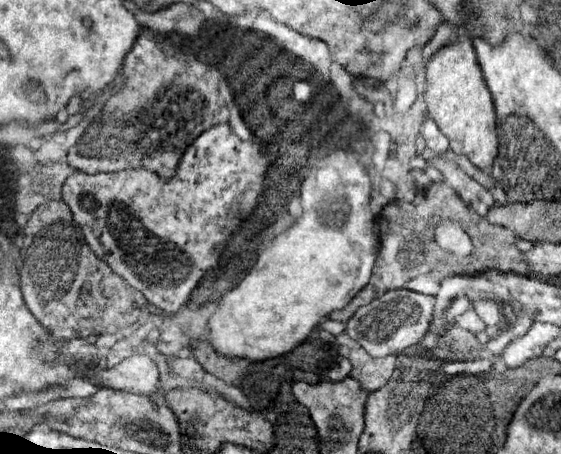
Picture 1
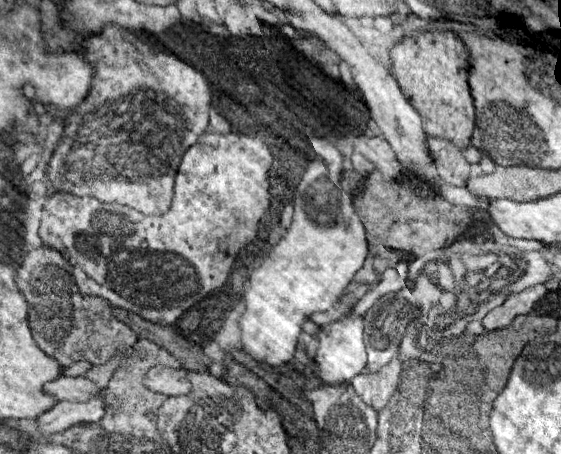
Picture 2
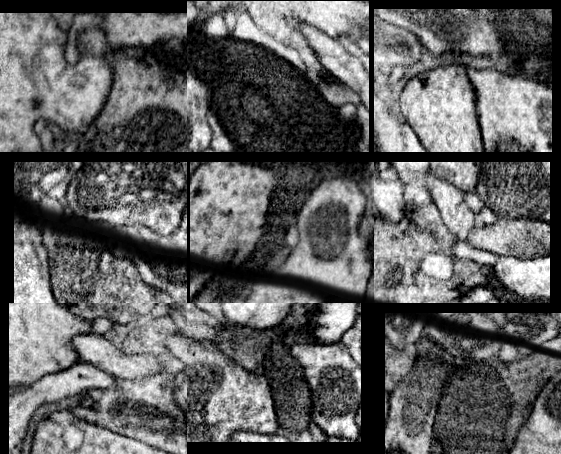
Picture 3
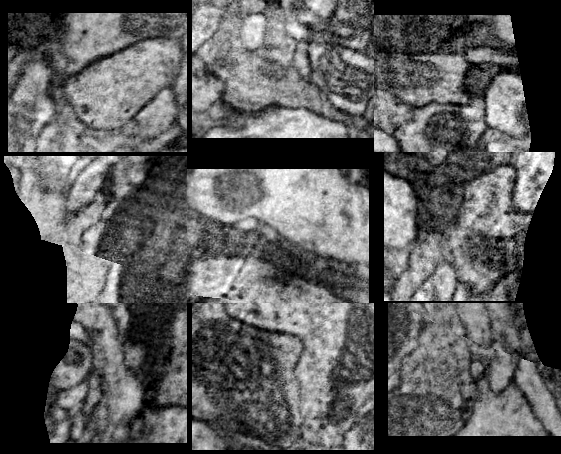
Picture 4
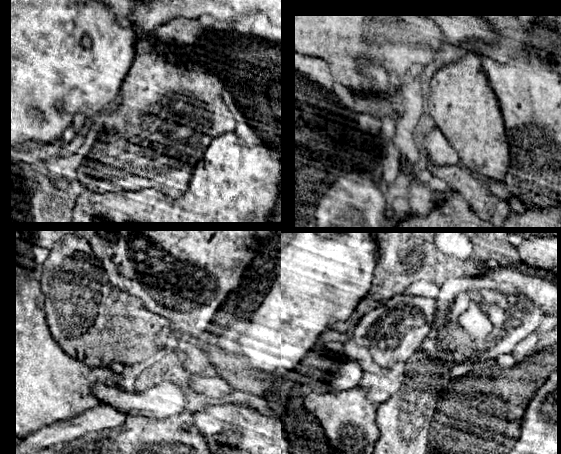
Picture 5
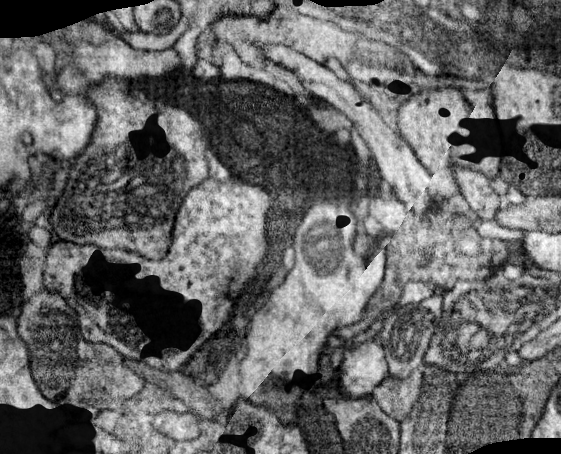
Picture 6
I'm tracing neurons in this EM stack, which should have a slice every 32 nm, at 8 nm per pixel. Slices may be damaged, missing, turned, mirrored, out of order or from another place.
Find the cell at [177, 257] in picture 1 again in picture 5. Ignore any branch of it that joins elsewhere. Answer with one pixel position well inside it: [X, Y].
[180, 264]

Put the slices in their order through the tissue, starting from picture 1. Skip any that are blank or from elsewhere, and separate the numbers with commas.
1, 5, 4, 3, 6, 2

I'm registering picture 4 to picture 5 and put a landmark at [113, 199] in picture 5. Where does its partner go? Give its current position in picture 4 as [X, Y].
[308, 406]

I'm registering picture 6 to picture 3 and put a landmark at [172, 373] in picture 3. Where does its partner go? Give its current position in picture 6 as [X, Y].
[168, 448]

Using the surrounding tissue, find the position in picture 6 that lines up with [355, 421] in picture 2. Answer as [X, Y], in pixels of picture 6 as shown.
[378, 434]

